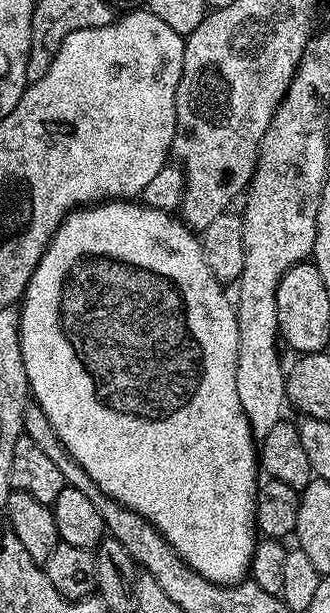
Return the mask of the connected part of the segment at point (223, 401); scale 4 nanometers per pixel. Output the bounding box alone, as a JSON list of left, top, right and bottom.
[18,199,260,585]

